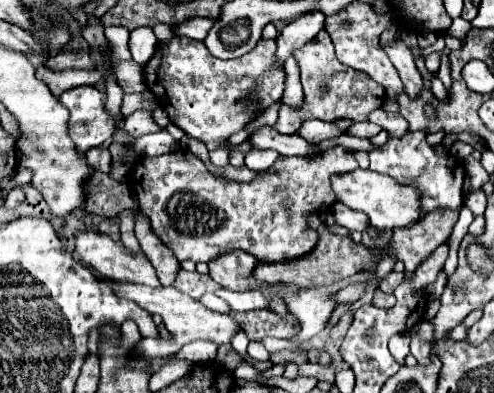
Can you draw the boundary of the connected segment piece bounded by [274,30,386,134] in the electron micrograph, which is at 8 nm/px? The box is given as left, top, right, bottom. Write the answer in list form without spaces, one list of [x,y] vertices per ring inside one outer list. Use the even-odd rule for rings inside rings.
[[[326,30],[322,34],[318,34],[318,38],[314,38],[314,42],[308,42],[300,50],[294,50],[294,56],[296,56],[296,60],[300,64],[300,72],[302,72],[304,104],[296,106],[296,108],[284,104],[280,108],[278,122],[274,124],[274,128],[278,132],[292,134],[292,130],[298,128],[302,120],[310,120],[310,118],[318,118],[318,120],[326,120],[326,122],[336,122],[336,120],[360,122],[360,120],[368,120],[368,114],[372,110],[382,108],[384,98],[386,98],[384,88],[378,82],[374,82],[366,72],[340,64],[338,58],[334,56],[334,46],[332,46]]]

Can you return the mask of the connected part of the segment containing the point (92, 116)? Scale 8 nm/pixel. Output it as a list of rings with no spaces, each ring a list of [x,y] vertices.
[[[76,86],[66,90],[60,96],[62,106],[68,108],[70,118],[68,118],[68,136],[74,140],[76,144],[76,152],[78,154],[86,154],[88,148],[100,146],[102,142],[106,142],[108,138],[112,138],[114,128],[124,124],[124,116],[112,116],[106,112],[106,92],[96,88],[96,86]]]

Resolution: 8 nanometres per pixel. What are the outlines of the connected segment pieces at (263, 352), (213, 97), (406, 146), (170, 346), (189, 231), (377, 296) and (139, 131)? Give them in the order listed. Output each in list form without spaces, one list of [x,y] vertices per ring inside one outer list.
[[[250,342],[250,346],[248,346],[248,354],[250,354],[254,360],[260,360],[260,362],[268,360],[268,356],[270,356],[270,352],[264,348],[262,342]]]
[[[174,36],[174,40],[158,46],[152,60],[144,66],[146,86],[156,96],[158,104],[178,128],[208,146],[210,160],[218,168],[228,166],[228,150],[224,148],[228,136],[246,126],[246,110],[238,110],[238,98],[242,98],[246,90],[258,90],[262,108],[282,100],[284,70],[274,68],[274,46],[274,40],[260,40],[250,54],[234,60],[220,60],[210,56],[202,42]]]
[[[410,132],[402,138],[388,138],[388,142],[384,144],[382,150],[370,152],[370,170],[388,174],[404,186],[416,186],[420,190],[422,216],[426,216],[428,212],[434,212],[434,210],[454,210],[456,212],[464,204],[462,160],[454,158],[454,156],[446,156],[446,158],[436,156],[432,146],[428,146],[428,142],[424,138],[426,138],[424,132]]]
[[[106,278],[104,282],[114,290],[114,294],[118,298],[132,300],[132,302],[136,302],[140,308],[144,308],[150,314],[160,314],[162,320],[164,320],[164,326],[168,328],[168,332],[172,336],[170,340],[165,340],[161,337],[159,339],[142,338],[135,347],[138,356],[141,358],[154,358],[154,356],[174,354],[186,342],[196,340],[196,338],[212,340],[216,344],[228,344],[230,338],[240,330],[240,326],[232,320],[232,316],[224,316],[224,314],[208,310],[198,300],[194,300],[194,298],[178,292],[174,286],[152,288],[152,286],[142,286],[142,284],[122,284],[122,282],[116,282],[116,280],[110,280],[110,278]]]
[[[338,146],[312,158],[292,156],[276,160],[276,164],[266,170],[266,174],[262,172],[260,178],[240,184],[228,182],[226,178],[208,172],[208,168],[198,156],[194,156],[190,150],[184,152],[184,148],[178,148],[162,156],[140,156],[132,164],[130,184],[136,194],[140,212],[150,218],[152,232],[174,252],[178,262],[208,262],[210,258],[216,258],[218,254],[234,248],[248,250],[256,256],[256,260],[262,262],[278,262],[308,254],[316,246],[318,234],[306,224],[306,216],[310,212],[318,212],[320,206],[332,206],[336,202],[334,192],[330,190],[330,174],[350,172],[358,168],[354,154],[354,150]]]
[[[376,288],[376,290],[374,290],[372,304],[374,304],[376,308],[392,308],[392,306],[394,306],[394,302],[396,302],[394,294],[386,294],[386,292],[382,292],[380,288]]]
[[[136,110],[136,112],[134,112],[134,120],[128,120],[128,118],[126,118],[124,128],[126,128],[126,132],[130,132],[132,136],[142,136],[142,134],[150,134],[150,132],[164,130],[164,128],[160,128],[160,126],[154,122],[152,110]]]

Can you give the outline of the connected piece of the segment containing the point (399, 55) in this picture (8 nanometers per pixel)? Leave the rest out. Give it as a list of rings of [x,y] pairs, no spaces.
[[[392,40],[384,52],[388,54],[388,58],[392,60],[392,64],[396,66],[402,82],[404,82],[404,90],[410,98],[416,98],[422,88],[424,88],[424,80],[422,80],[422,74],[418,72],[414,60],[412,60],[412,54],[410,50],[406,48],[406,44],[402,40]]]

